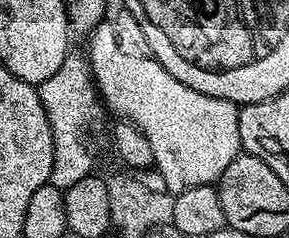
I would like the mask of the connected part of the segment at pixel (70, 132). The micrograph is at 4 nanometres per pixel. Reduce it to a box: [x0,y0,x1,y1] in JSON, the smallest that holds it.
[38,55,102,186]

